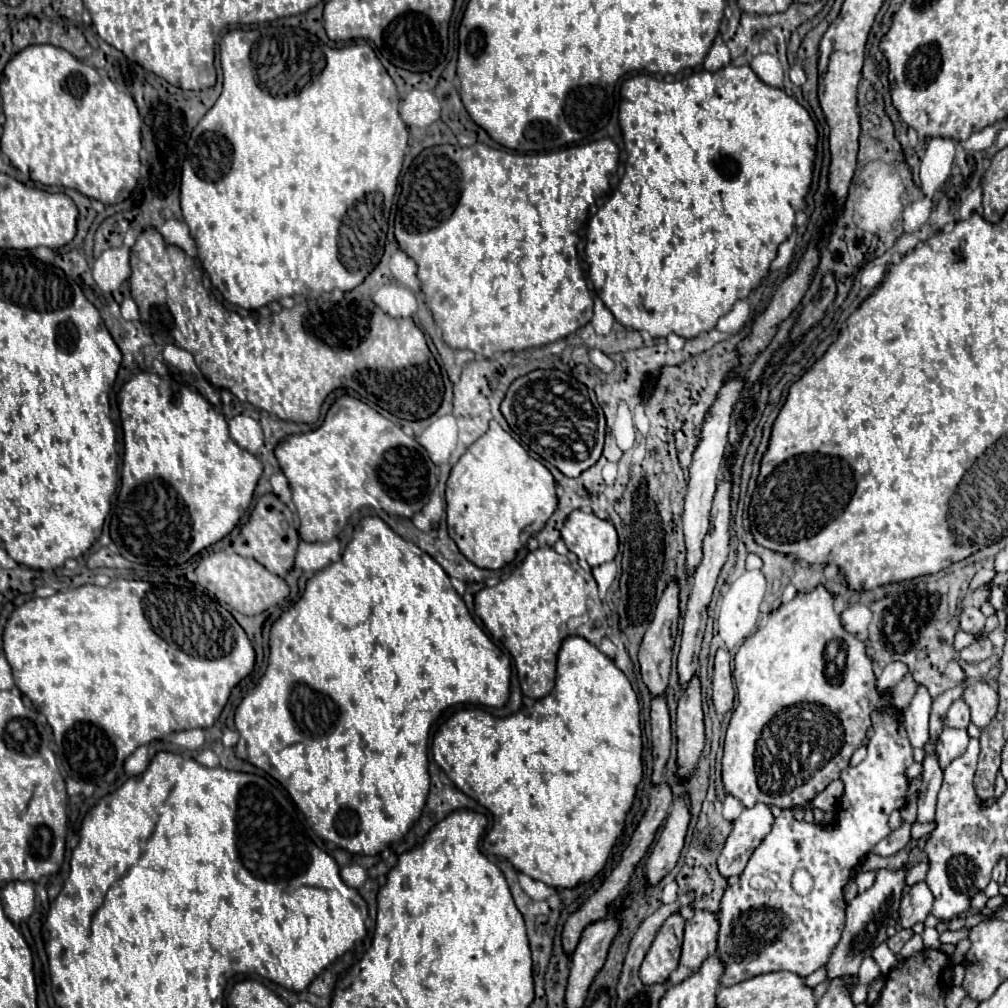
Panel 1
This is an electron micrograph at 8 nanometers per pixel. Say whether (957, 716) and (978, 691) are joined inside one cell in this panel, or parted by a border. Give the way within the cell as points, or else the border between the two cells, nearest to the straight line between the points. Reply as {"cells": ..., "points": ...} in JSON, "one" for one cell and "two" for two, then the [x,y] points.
{"cells":"two","points":[[962,697],[966,701],[966,704],[969,704],[971,712],[971,722]]}

